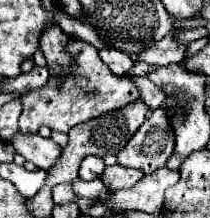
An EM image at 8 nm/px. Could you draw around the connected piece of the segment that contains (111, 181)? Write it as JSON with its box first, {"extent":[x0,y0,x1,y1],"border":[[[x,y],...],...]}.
{"extent":[102,165,144,189],"border":[[[114,165],[114,167],[106,167],[104,175],[102,175],[102,183],[108,189],[124,189],[134,185],[136,181],[140,181],[144,177],[142,171],[136,169],[126,169],[122,165]]]}

